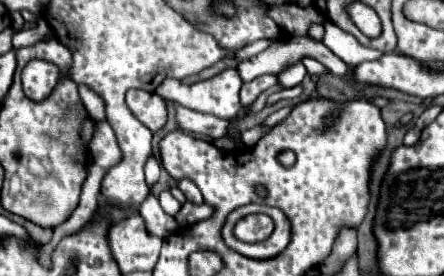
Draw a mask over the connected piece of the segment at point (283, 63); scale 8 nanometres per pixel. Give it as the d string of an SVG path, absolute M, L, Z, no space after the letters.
M288 36L280 42L274 42L258 56L240 62L238 74L244 82L250 82L262 74L280 74L282 70L286 70L286 66L292 66L306 56L324 64L332 74L344 80L352 80L348 64L334 56L322 42L316 42L310 36Z

